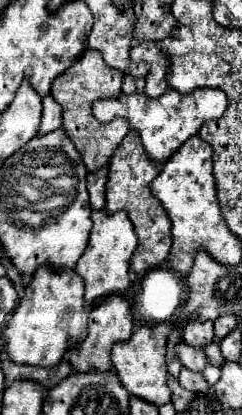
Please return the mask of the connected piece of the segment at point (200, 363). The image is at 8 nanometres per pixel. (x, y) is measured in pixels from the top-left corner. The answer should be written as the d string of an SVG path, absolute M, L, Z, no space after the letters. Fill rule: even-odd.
M179 343L179 347L177 347L177 357L181 359L183 367L187 367L187 369L191 369L191 371L201 373L201 371L207 367L205 351L203 351L203 349L197 349L197 347L191 347L191 345L187 345L187 343Z

